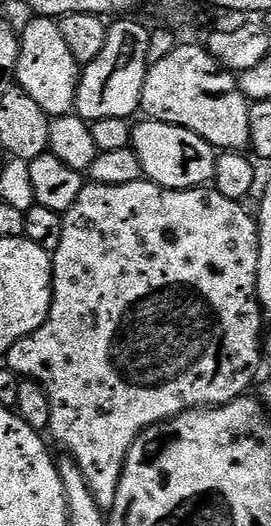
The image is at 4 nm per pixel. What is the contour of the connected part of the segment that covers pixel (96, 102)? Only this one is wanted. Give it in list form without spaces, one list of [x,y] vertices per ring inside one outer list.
[[[115,19],[108,24],[105,48],[82,70],[74,112],[90,123],[97,119],[128,119],[140,112],[141,91],[147,74],[151,29],[135,19]]]

